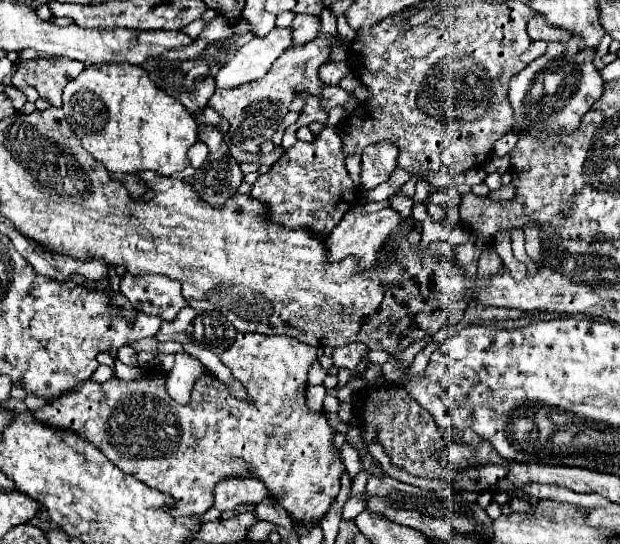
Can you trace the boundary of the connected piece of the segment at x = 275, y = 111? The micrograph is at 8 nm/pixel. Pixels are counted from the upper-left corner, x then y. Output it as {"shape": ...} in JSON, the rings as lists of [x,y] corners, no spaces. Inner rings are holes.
{"shape":[[[318,35],[314,41],[308,41],[306,45],[290,47],[284,55],[280,55],[280,63],[272,65],[272,69],[260,81],[250,81],[248,85],[238,85],[236,89],[216,89],[208,105],[230,121],[228,137],[232,139],[232,143],[242,151],[258,153],[260,145],[278,131],[282,115],[288,111],[298,91],[308,91],[320,101],[324,83],[318,77],[318,67],[330,57],[332,45],[344,43],[346,41],[338,35]]]}

